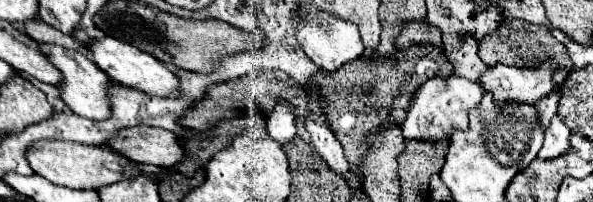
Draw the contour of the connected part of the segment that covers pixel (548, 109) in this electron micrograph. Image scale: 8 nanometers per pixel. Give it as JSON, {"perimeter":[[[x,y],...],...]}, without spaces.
{"perimeter":[[[560,83],[554,87],[554,91],[550,95],[546,95],[542,101],[536,103],[536,109],[538,109],[538,115],[540,115],[540,121],[544,127],[550,125],[550,119],[554,117],[556,109],[558,109],[558,87]]]}

